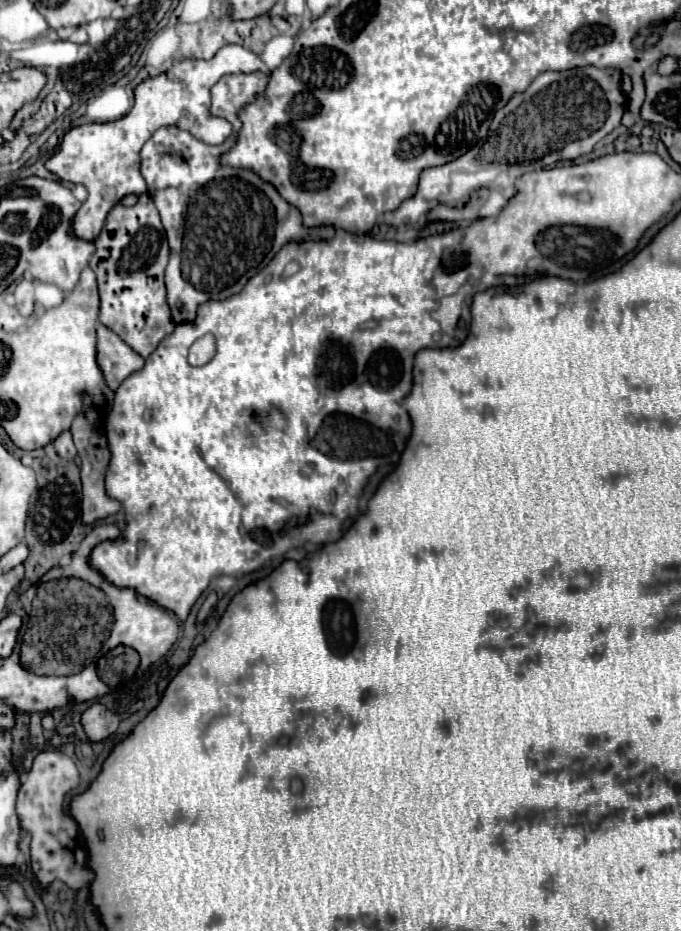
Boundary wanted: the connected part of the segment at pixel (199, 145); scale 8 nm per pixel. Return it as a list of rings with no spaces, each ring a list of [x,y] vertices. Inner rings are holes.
[[[250,72],[250,74],[226,74],[212,88],[210,114],[222,116],[234,126],[232,136],[224,144],[210,146],[210,144],[200,142],[186,130],[180,130],[176,126],[164,126],[164,128],[158,128],[154,136],[140,150],[140,158],[142,158],[140,174],[146,180],[148,194],[160,212],[160,218],[162,218],[162,224],[166,228],[166,236],[170,242],[170,262],[166,266],[166,288],[168,288],[168,304],[172,310],[172,320],[176,324],[192,322],[192,318],[196,318],[198,304],[206,300],[224,300],[238,294],[244,288],[244,284],[252,276],[256,276],[286,242],[328,240],[334,236],[332,226],[306,228],[302,224],[300,210],[288,204],[284,198],[280,198],[278,190],[270,182],[264,182],[256,172],[252,170],[236,172],[236,168],[220,164],[220,156],[236,144],[236,134],[242,126],[238,112],[242,110],[242,106],[248,106],[250,102],[254,102],[266,90],[266,86],[268,86],[266,74]]]

